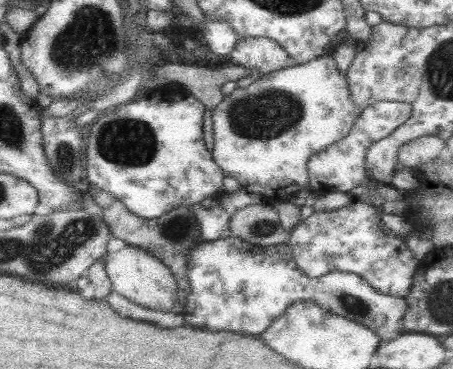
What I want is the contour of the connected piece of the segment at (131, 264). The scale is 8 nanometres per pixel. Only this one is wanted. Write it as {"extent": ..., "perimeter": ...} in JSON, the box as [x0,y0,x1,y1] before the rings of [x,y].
{"extent":[104,245,179,312],"perimeter":[[[124,245],[120,250],[116,250],[104,255],[104,270],[108,280],[111,282],[111,291],[120,294],[128,301],[150,308],[156,311],[168,312],[179,311],[179,298],[177,296],[177,286],[166,265],[154,255],[150,255],[145,249],[137,246]]]}

